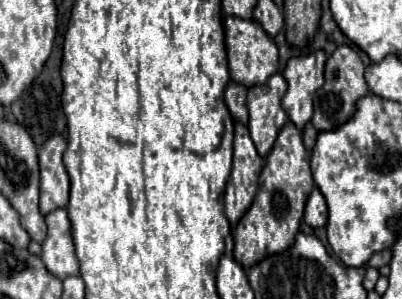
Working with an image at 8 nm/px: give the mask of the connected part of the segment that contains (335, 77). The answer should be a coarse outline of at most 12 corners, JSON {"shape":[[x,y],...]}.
{"shape":[[338,46],[314,96],[312,124],[336,130],[368,94],[356,50]]}

